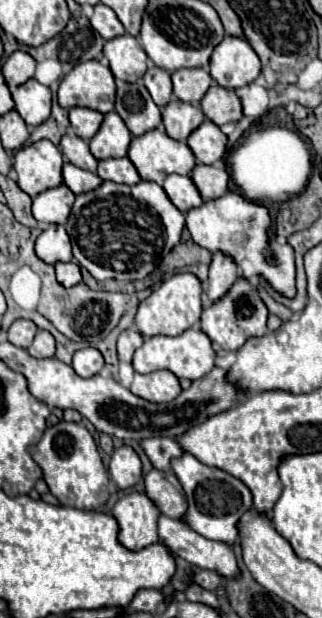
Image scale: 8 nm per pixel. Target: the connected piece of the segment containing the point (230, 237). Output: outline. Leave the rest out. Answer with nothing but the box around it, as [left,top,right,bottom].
[187,193,295,299]

